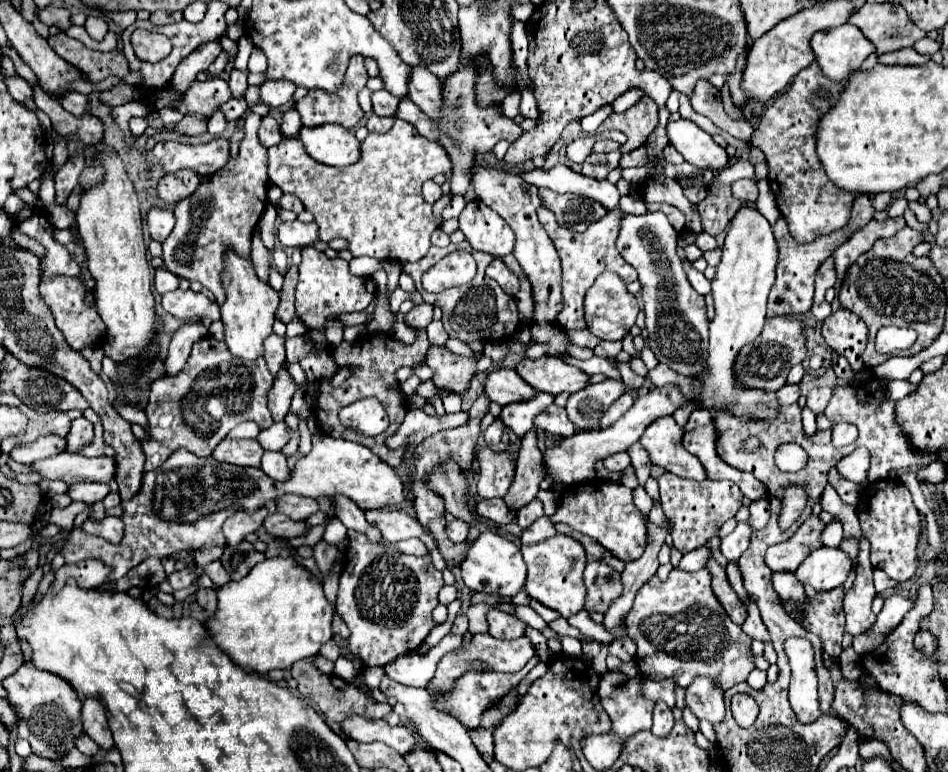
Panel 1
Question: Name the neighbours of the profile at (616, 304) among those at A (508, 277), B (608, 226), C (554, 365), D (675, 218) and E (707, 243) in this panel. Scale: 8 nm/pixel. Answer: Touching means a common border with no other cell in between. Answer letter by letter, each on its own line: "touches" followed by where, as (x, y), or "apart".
A: apart
B: touches (591, 286)
C: apart
D: apart
E: apart

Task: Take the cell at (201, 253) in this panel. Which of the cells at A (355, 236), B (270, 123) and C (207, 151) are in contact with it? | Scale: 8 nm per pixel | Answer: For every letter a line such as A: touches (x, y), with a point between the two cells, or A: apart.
A: touches (267, 167)
B: touches (258, 136)
C: touches (219, 169)

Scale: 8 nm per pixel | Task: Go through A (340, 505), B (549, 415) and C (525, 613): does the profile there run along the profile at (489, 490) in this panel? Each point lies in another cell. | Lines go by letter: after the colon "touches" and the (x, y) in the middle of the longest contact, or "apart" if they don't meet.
A: apart
B: apart
C: apart

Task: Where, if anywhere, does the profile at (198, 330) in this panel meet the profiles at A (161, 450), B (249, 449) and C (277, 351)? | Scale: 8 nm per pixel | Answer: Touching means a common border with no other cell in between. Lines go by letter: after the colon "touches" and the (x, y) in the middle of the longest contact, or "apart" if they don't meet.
A: touches (188, 357)
B: apart
C: apart

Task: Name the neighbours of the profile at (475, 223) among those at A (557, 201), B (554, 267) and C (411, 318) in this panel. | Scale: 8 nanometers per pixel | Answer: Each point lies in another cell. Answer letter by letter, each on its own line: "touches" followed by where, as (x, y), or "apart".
A: apart
B: touches (503, 220)
C: apart

